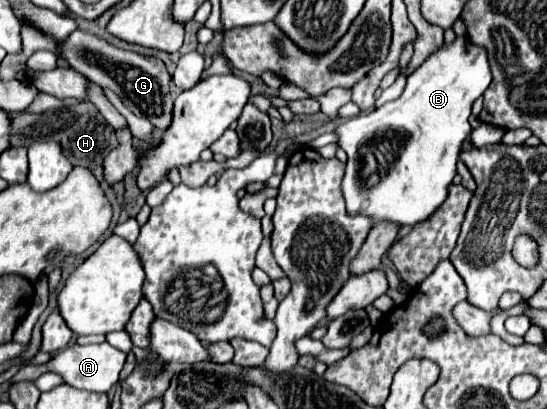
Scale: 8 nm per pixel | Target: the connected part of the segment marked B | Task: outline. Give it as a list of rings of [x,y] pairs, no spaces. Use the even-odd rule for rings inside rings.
[[[458,37],[452,43],[444,43],[426,57],[426,61],[406,79],[406,87],[398,99],[384,103],[372,113],[360,113],[358,117],[352,117],[342,125],[338,125],[334,129],[338,137],[338,147],[342,147],[348,155],[346,175],[342,181],[348,213],[370,215],[374,223],[388,219],[410,227],[430,217],[430,213],[434,213],[436,207],[444,203],[448,195],[446,189],[456,175],[456,161],[460,155],[462,141],[472,131],[468,123],[468,117],[472,113],[472,103],[488,89],[490,81],[492,81],[492,73],[490,73],[486,49],[472,43],[468,37]],[[366,149],[380,149],[382,157],[392,157],[392,161],[386,163],[386,171],[382,171],[378,185],[368,185],[368,181],[360,175]]]

